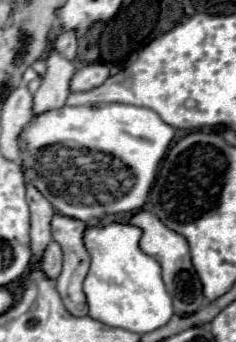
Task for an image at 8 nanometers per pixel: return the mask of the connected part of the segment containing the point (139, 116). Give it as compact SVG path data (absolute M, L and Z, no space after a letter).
M121 103L103 107L65 105L61 109L37 115L21 133L21 161L25 167L25 177L49 199L55 211L73 219L89 221L93 217L101 219L103 215L141 209L155 181L157 167L167 153L173 137L175 129L161 121L155 111L145 107Z

